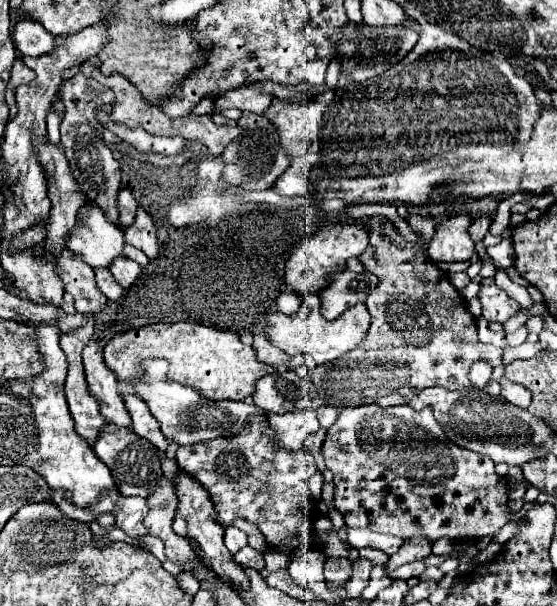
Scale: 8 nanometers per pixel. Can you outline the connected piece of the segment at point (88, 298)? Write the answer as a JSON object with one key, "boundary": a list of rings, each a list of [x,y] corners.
{"boundary":[[[65,248],[57,256],[55,266],[57,266],[57,276],[63,282],[63,288],[73,296],[79,314],[93,314],[105,306],[107,298],[103,292],[99,292],[95,284],[93,268],[85,264],[79,254],[73,254],[71,250]]]}

